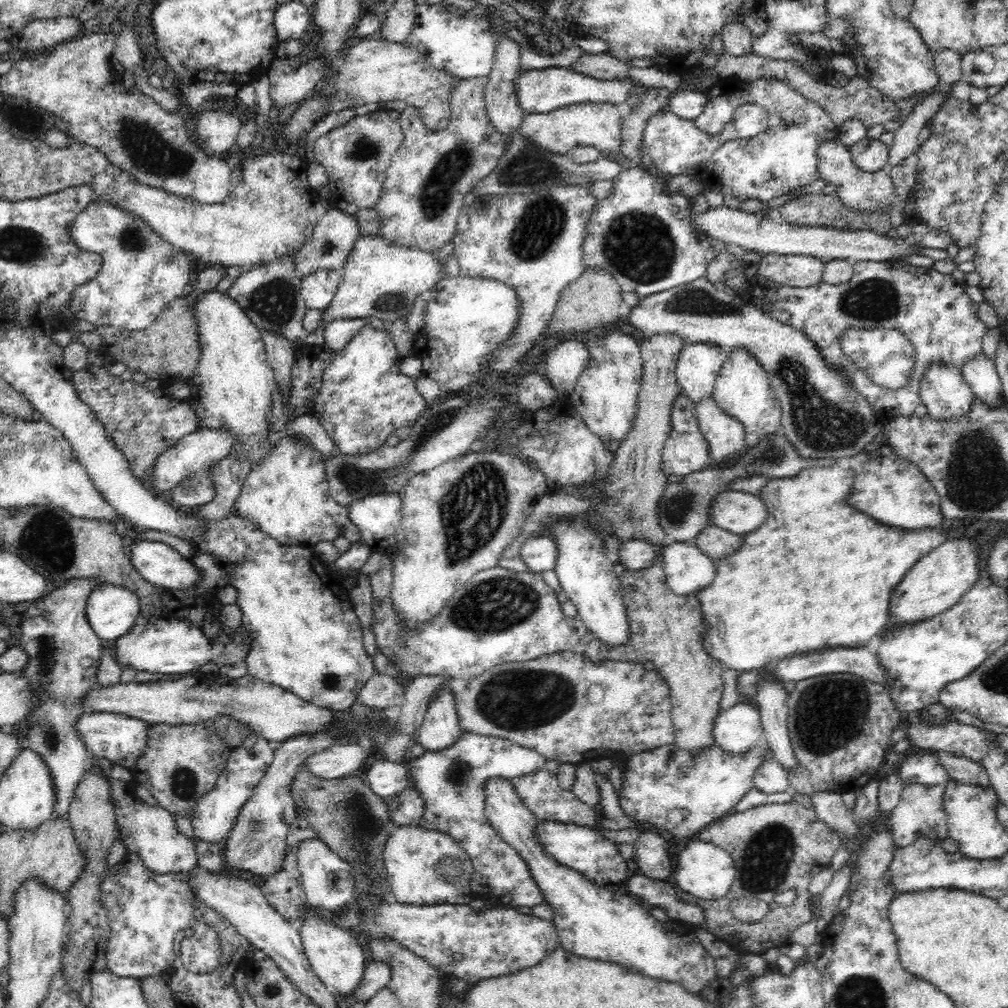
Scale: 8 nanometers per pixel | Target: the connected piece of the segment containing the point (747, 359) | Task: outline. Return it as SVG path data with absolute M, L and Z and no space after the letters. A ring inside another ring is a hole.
M732 348L720 370L711 396L724 415L728 415L744 425L747 450L754 448L760 442L760 438L764 438L766 435L783 433L782 407L780 407L779 397L776 396L776 390L771 389L768 372L765 372L756 358L743 348Z

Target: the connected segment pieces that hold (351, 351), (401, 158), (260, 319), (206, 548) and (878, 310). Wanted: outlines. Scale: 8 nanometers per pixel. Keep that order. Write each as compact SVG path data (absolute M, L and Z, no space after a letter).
M364 325L342 351L332 357L332 362L328 364L322 375L322 386L313 404L312 415L328 432L337 451L344 454L363 455L372 449L377 449L399 428L414 426L416 420L425 412L426 402L418 393L415 380L401 375L401 364L402 358L398 355L389 331L374 329L372 325Z
M487 77L459 79L456 88L450 96L452 111L448 128L439 131L430 130L421 119L421 111L416 107L407 105L398 115L401 131L404 138L392 156L386 171L386 178L382 185L382 192L377 200L375 211L379 216L378 236L396 246L418 248L420 250L436 253L446 242L452 240L456 232L456 222L460 211L464 207L464 196L471 192L483 178L494 170L498 160L502 158L511 134L502 134L491 125L487 115L485 103L485 86Z
M300 248L286 252L284 256L268 264L243 269L241 275L234 279L225 292L248 315L259 331L267 330L283 336L295 352L300 352L301 348L306 346L305 338L308 336L308 331L302 325L307 306L301 295L301 279L295 275L295 256L299 250Z
M234 510L220 520L201 517L201 522L205 531L190 543L196 553L215 554L218 560L230 566L227 586L237 591L235 603L241 608L241 626L251 637L251 647L245 656L247 674L288 690L318 708L349 710L357 701L360 689L377 672L364 647L360 621L349 592L342 587L341 577L330 571L312 547L280 544Z
M898 260L860 261L854 262L853 267L850 280L836 286L822 280L814 286L796 288L755 276L746 301L760 307L760 310L782 324L789 324L805 334L834 371L846 373L846 381L868 401L874 410L874 417L884 425L898 416L911 416L920 402L920 395L899 396L870 382L866 372L842 351L839 340L847 328L884 327L903 332L918 348L919 361L922 363L920 378L930 364L962 369L966 362L983 352L983 336L989 328L977 317L978 305L966 293L966 284L955 281L952 273L942 274L933 268L912 266Z

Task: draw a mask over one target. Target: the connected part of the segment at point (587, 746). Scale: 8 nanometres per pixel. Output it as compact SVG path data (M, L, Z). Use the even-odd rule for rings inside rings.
M574 651L556 652L550 655L540 656L536 660L527 660L520 663L502 663L484 671L480 676L472 678L467 687L461 692L454 693L456 699L456 712L460 719L460 727L464 731L470 731L484 737L498 737L511 740L524 748L530 748L539 752L546 760L558 760L559 763L589 763L593 759L611 758L625 759L630 755L652 750L675 742L675 728L671 721L671 700L669 699L669 688L665 680L654 668L648 668L644 663L622 662L616 660L604 660L604 662L592 662L581 654ZM590 686L601 686L604 690L603 698L598 703L586 701L586 690Z

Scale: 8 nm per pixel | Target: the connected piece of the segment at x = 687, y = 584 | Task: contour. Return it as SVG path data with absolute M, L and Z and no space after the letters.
M692 543L665 545L661 560L668 588L674 594L687 595L706 588L716 574L716 561Z

